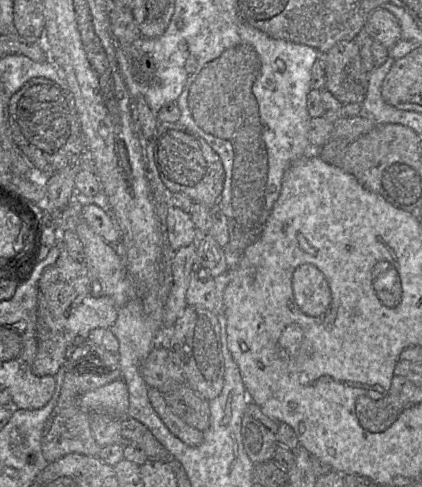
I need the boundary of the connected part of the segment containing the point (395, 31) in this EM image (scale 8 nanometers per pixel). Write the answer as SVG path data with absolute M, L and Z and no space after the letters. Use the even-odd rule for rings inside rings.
M382 7L375 9L370 14L365 28L373 40L380 42L388 49L402 39L398 19Z

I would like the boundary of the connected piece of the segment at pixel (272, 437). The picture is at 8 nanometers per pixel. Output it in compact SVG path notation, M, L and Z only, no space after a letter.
M249 402L241 422L245 452L253 464L273 459L277 447L278 422L266 416L260 407Z

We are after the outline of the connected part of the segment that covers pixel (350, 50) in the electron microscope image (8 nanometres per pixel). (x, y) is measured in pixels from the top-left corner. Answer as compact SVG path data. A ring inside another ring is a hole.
M355 40L337 43L325 56L326 90L342 104L362 104L372 73L367 71Z

